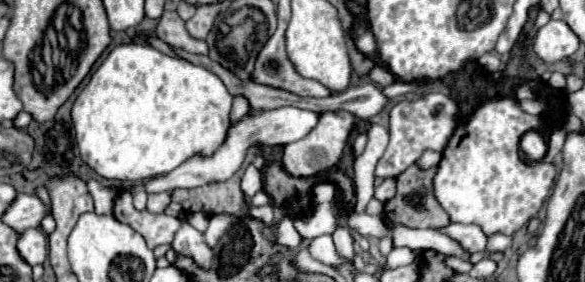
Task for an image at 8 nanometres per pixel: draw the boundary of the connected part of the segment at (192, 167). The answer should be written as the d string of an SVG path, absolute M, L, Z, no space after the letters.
M278 107L272 111L258 111L256 115L244 117L240 125L234 125L228 131L226 141L220 145L220 149L216 149L212 157L192 157L166 175L142 181L142 187L146 189L146 193L162 193L162 191L172 193L178 187L200 187L200 185L208 185L214 181L226 181L240 169L246 157L246 151L252 145L288 145L292 141L306 137L316 127L318 119L320 119L318 111L308 111L308 109L298 109L298 107Z

